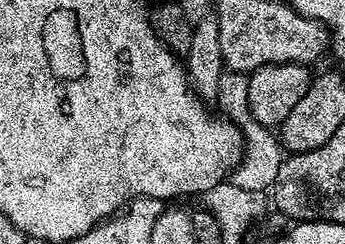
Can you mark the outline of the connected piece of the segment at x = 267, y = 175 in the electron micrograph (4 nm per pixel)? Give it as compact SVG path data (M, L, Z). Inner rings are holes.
M226 70L219 78L219 94L215 104L216 107L221 107L220 115L231 121L240 130L245 143L245 153L242 154L241 161L237 163L237 167L231 173L231 182L244 190L268 193L279 178L279 166L283 166L283 162L287 159L287 153L281 147L278 133L274 129L255 122L255 118L251 114L251 102L247 95L248 85L249 78L246 73Z

